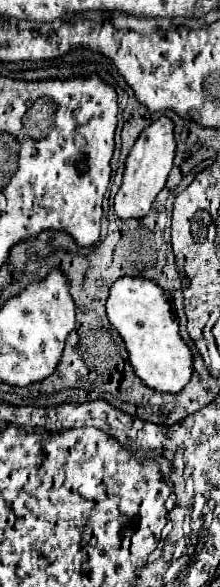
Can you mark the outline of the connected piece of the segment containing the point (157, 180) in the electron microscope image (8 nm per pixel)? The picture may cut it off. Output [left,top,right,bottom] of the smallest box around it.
[115,116,175,218]

